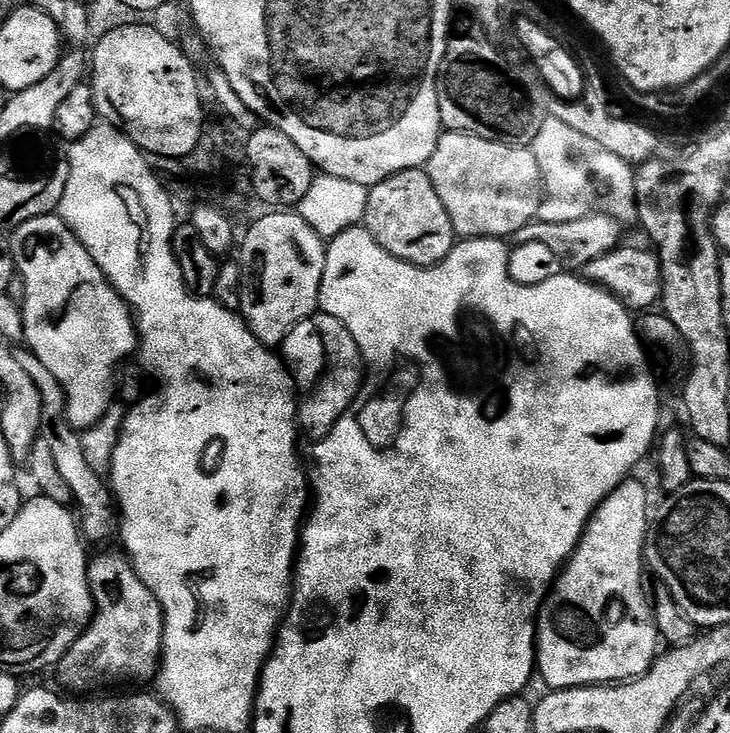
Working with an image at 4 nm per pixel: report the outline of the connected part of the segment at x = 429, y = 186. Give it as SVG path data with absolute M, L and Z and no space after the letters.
M424 168L402 170L382 182L371 185L368 188L366 214L362 224L378 242L378 246L385 248L394 258L415 264L417 268L430 268L434 264L442 263L458 243L458 237L450 222L450 214L446 206L442 206L442 198L438 198L438 190L434 190L434 182L430 182Z

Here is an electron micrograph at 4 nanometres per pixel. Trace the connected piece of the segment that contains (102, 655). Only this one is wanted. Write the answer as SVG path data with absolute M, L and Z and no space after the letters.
M117 552L93 555L88 565L88 585L92 591L94 609L92 621L58 665L59 687L69 688L64 690L72 694L87 693L84 691L91 686L92 680L96 684L151 681L162 663L164 612L154 594L150 594L148 587L132 569L127 555Z

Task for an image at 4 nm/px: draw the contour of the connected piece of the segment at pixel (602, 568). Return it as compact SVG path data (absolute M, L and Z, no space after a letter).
M637 478L623 480L617 488L609 494L601 504L596 507L595 512L588 519L588 524L584 527L584 535L581 536L576 551L568 557L563 568L560 569L551 589L550 594L544 597L543 604L536 614L536 667L538 676L545 680L549 689L557 688L585 688L587 684L615 684L625 680L634 680L637 676L646 674L650 666L656 661L658 655L658 641L660 635L656 629L656 619L652 613L652 601L649 589L644 589L644 572L646 576L646 561L644 558L644 542L648 538L650 527L650 508L648 512L648 492L644 489L644 484Z

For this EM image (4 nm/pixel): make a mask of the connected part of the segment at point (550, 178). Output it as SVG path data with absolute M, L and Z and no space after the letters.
M545 118L542 130L532 140L532 153L538 158L542 199L540 201L539 219L546 223L574 222L589 213L604 213L621 222L627 222L636 216L636 174L633 165L628 164L618 154L610 154L610 150L602 150L590 138L582 138L578 130L570 130L566 122L558 122Z

